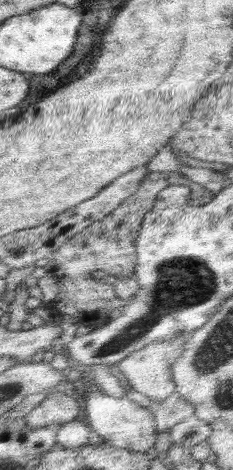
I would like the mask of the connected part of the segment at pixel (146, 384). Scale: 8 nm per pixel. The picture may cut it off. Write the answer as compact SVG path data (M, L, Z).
M178 335L178 338L174 336L174 340L164 342L154 340L152 344L130 354L116 366L134 389L148 396L150 400L160 402L175 392L170 368L183 352L186 340L184 335Z

